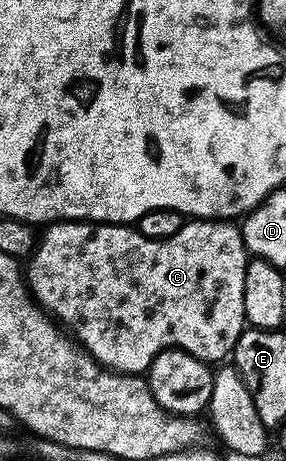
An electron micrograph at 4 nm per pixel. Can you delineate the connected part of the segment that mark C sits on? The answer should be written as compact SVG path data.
M200 219L186 220L175 235L167 239L147 239L132 224L111 225L94 223L92 221L55 221L44 226L45 233L36 238L32 253L27 258L27 268L24 270L25 280L34 301L71 334L81 348L86 349L97 360L98 366L114 373L131 373L145 375L149 372L152 361L165 349L182 349L195 359L206 363L221 361L230 356L239 339L239 335L247 327L243 311L243 279L245 265L251 259L245 251L243 235L233 221L202 221Z

